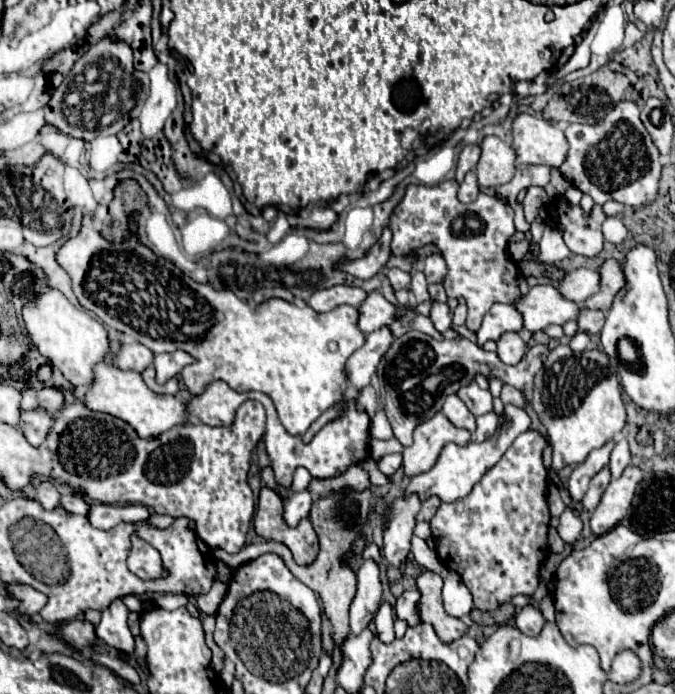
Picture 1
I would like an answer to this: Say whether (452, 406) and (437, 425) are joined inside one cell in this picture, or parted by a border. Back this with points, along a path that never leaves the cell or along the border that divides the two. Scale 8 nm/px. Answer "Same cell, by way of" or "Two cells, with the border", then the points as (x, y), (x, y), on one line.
Two cells, with the border (442, 411), (442, 414), (454, 426), (468, 430), (471, 435), (474, 435)

